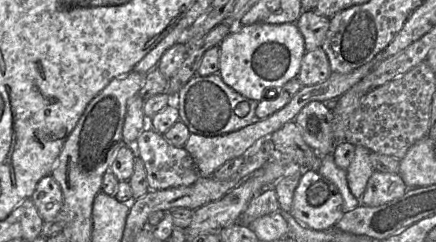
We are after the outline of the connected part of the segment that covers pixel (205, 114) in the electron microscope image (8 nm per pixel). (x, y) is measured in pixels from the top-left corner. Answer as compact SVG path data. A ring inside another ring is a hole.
M220 74L208 76L193 76L177 94L171 94L171 104L179 111L179 121L183 122L193 134L202 136L220 136L244 128L258 119L255 110L258 101L247 98L229 87ZM246 102L249 105L248 114L239 117L235 113L236 106Z

